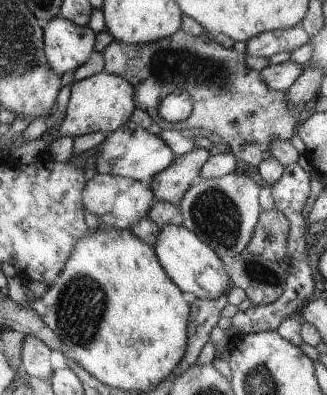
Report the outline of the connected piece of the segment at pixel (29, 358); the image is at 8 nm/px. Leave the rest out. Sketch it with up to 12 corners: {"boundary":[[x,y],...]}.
{"boundary":[[26,335],[21,362],[27,376],[49,379],[52,350]]}

